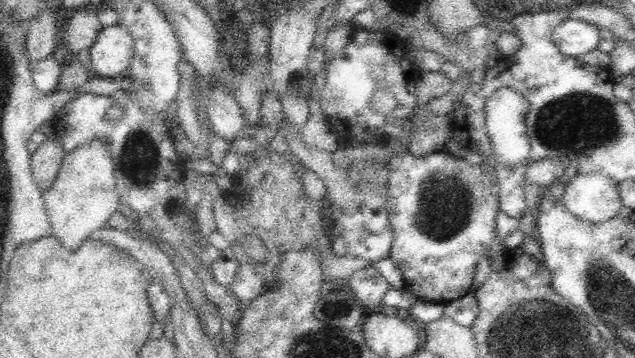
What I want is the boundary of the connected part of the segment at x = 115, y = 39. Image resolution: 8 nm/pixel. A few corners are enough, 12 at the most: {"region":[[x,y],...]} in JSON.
{"region":[[105,27],[89,49],[94,77],[124,76],[131,33]]}

